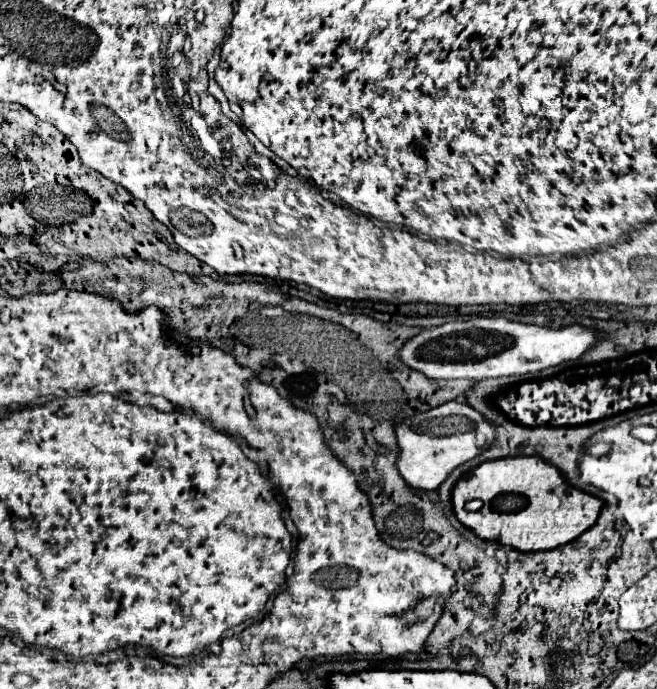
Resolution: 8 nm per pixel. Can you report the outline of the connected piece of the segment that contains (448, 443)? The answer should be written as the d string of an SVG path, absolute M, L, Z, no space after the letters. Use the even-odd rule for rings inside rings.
M446 403L446 405L430 409L426 413L406 417L406 419L402 419L402 421L398 421L394 425L394 435L396 435L396 441L398 441L396 469L398 469L398 473L402 475L404 483L410 489L434 491L458 465L474 459L476 453L482 453L494 441L492 425L478 411L474 411L466 403L456 403L456 405ZM448 407L452 407L452 409L448 409ZM454 415L460 415L464 419L464 423L466 423L464 429L460 429L460 431L452 433L452 435L432 435L430 433L430 421L432 419L448 421Z

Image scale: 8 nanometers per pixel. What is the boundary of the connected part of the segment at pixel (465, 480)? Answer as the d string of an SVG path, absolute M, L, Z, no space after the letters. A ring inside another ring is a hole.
M506 457L484 461L464 473L452 489L452 509L456 519L484 541L496 541L522 553L550 551L574 541L596 523L602 501L570 487L558 469L538 457ZM496 497L510 497L510 503L492 503ZM466 501L482 501L482 509L466 511Z

